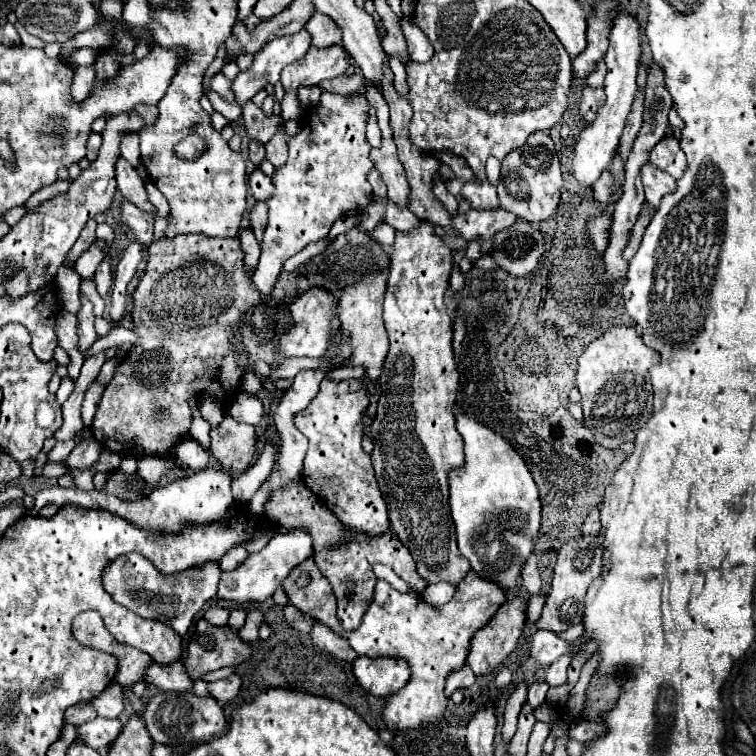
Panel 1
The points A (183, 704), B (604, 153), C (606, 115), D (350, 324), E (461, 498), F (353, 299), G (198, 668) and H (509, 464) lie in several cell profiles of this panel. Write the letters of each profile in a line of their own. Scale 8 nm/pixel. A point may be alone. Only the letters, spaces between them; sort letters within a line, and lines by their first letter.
A
B C
D F
E H
G

